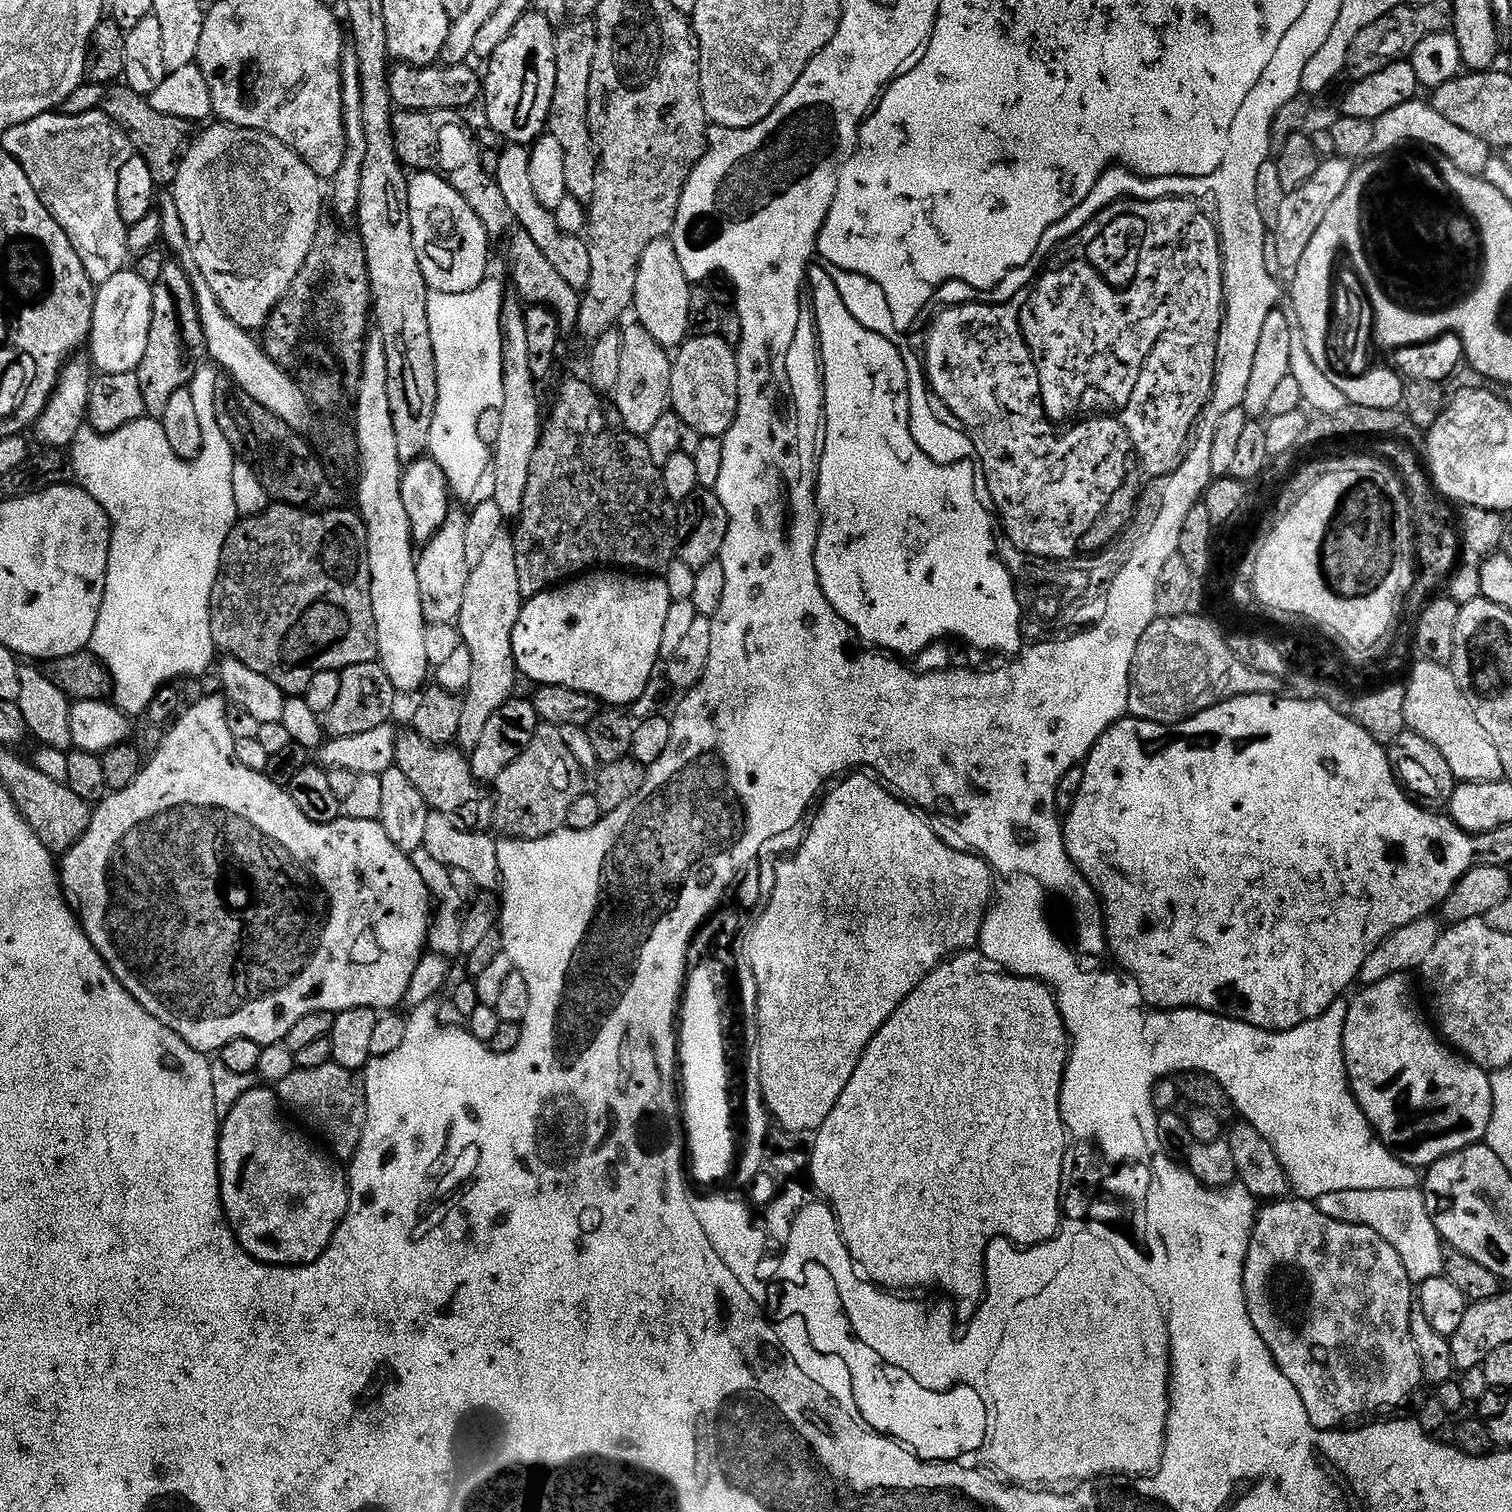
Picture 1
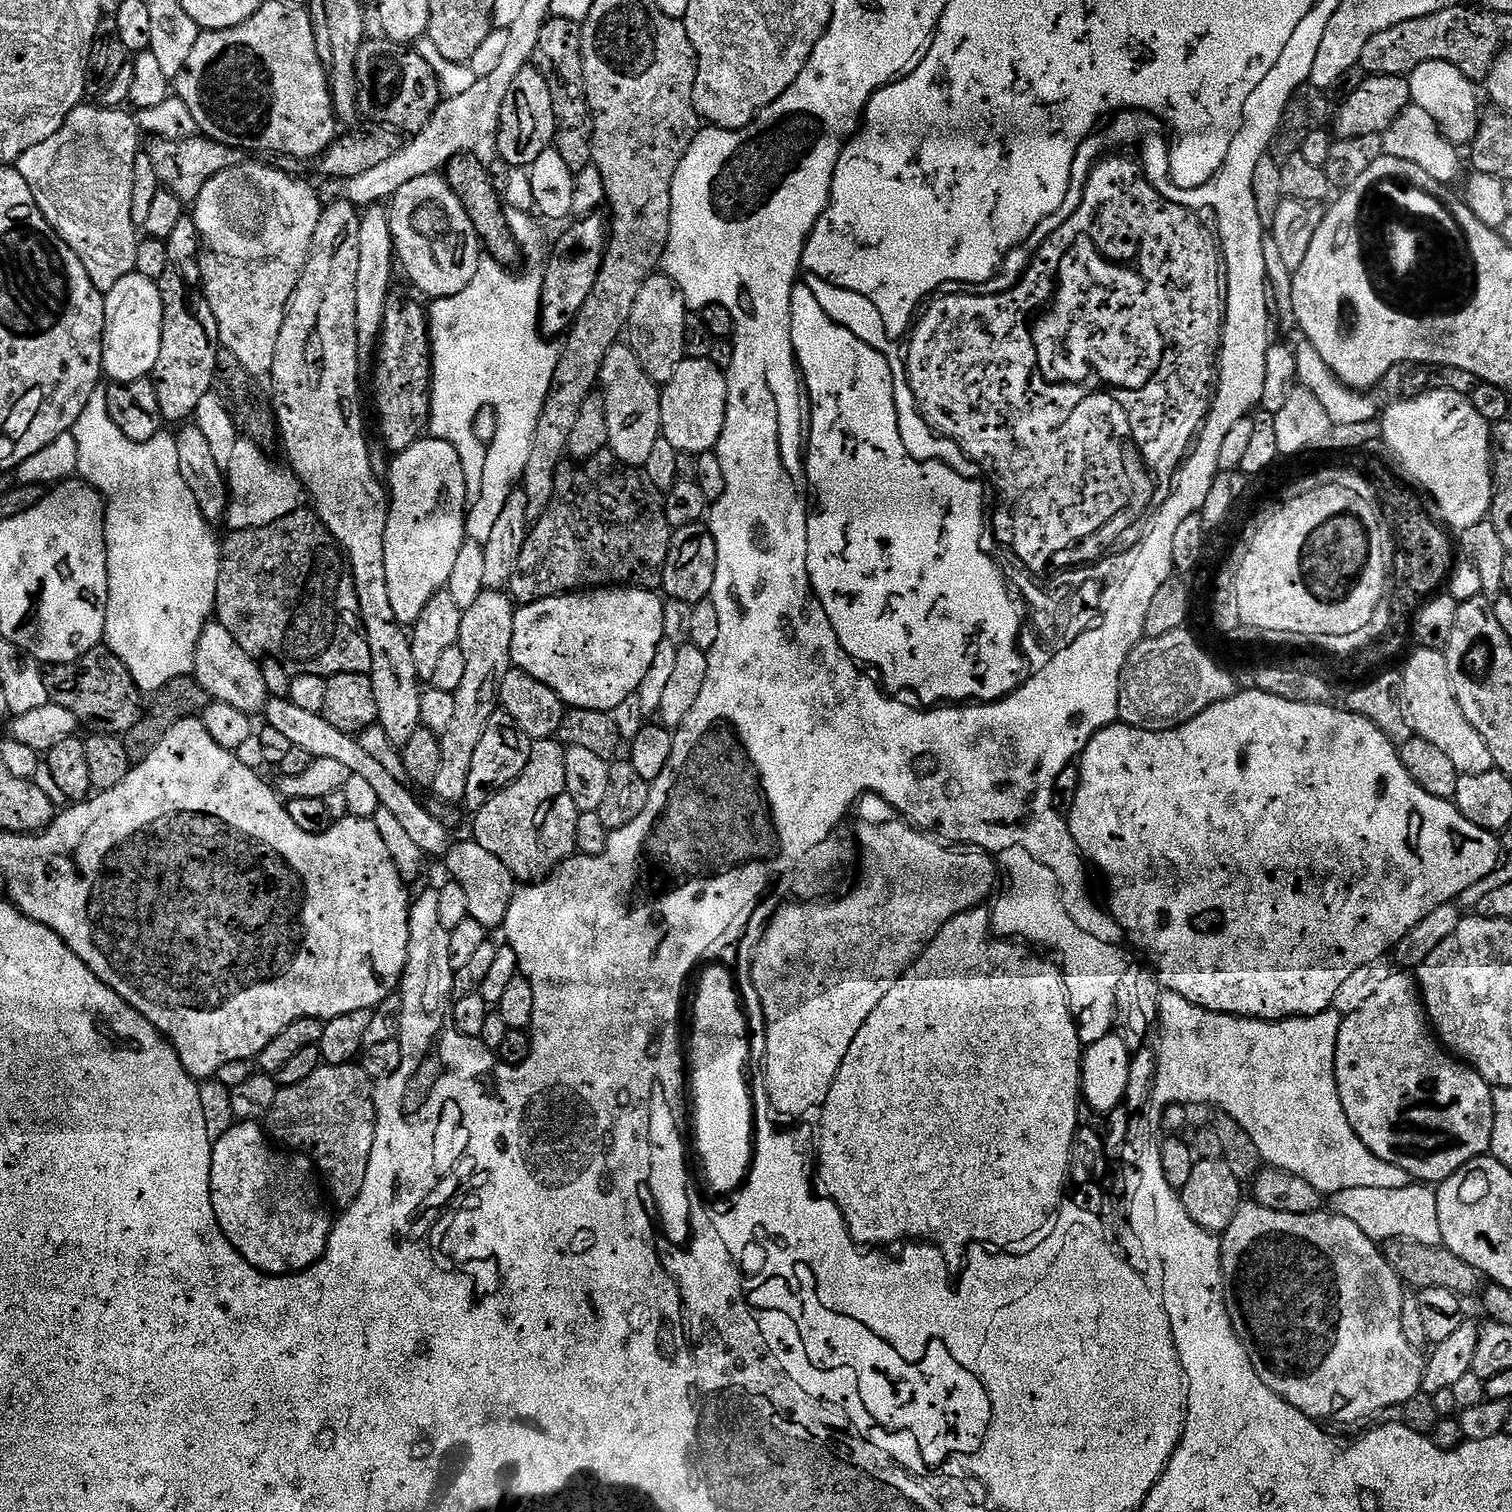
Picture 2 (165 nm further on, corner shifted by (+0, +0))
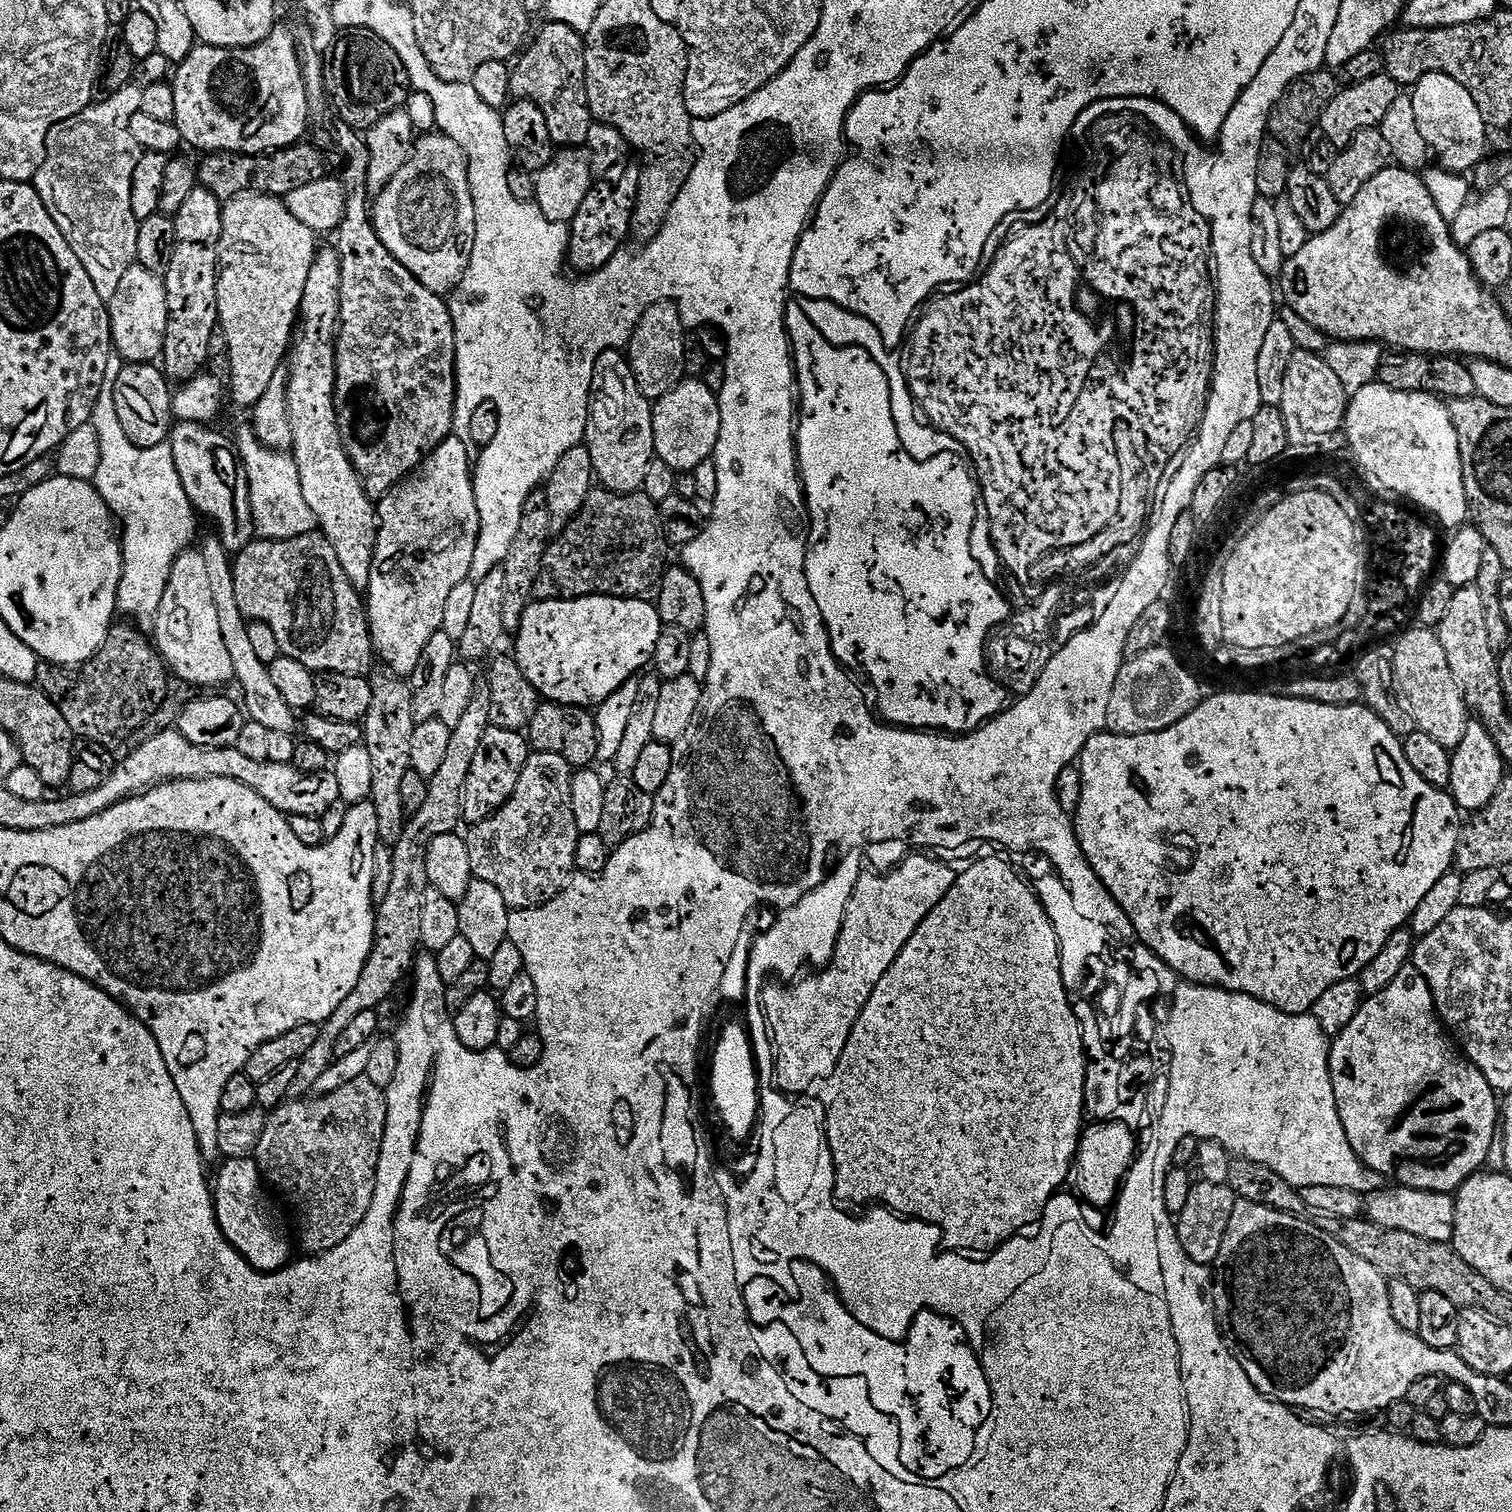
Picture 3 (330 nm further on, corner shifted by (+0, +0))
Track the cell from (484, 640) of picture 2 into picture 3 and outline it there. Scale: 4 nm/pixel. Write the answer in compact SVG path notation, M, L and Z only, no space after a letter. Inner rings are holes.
M480 686L477 687L476 699L470 702L465 716L459 720L458 726L452 728L448 753L442 761L442 766L438 770L438 774L434 774L428 780L428 797L426 798L426 803L422 806L422 810L413 812L407 817L404 829L402 830L402 838L398 838L398 842L391 845L392 857L394 858L394 878L390 880L390 894L386 894L386 898L378 901L376 910L376 941L370 952L370 958L366 960L366 966L362 970L362 978L358 978L358 986L354 986L354 990L346 998L346 1002L342 1002L342 1006L338 1006L338 1010L334 1010L334 1014L330 1014L330 1018L320 1025L318 1042L314 1042L314 1047L300 1059L298 1074L294 1079L293 1085L290 1086L289 1097L304 1098L312 1092L314 1082L318 1082L319 1076L336 1059L338 1038L342 1038L342 1033L352 1025L352 1022L358 1016L367 1012L376 1012L379 1009L379 1004L384 1004L391 998L392 991L403 982L404 975L406 975L406 980L409 973L413 971L416 957L422 948L420 942L422 938L422 902L426 902L426 894L430 887L426 878L426 850L432 845L434 838L438 838L447 832L456 832L461 827L464 814L464 787L466 786L466 778L470 778L470 765L472 765L474 757L478 754L478 746L482 746L482 734L486 734L489 726L490 694L488 693L487 687Z

